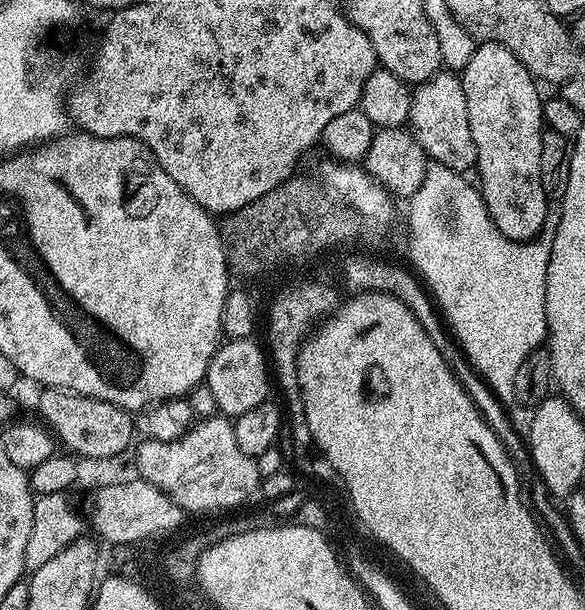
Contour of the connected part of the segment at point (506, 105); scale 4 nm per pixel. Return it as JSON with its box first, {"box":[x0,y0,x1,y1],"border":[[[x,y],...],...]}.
{"box":[460,42,548,242],"border":[[[480,42],[473,53],[473,55],[466,60],[463,70],[460,74],[462,87],[465,89],[466,105],[468,106],[469,127],[470,133],[473,136],[474,148],[477,149],[475,171],[479,173],[479,190],[484,203],[493,218],[494,224],[505,237],[510,240],[517,240],[519,242],[530,242],[534,238],[538,238],[540,230],[544,227],[545,215],[547,215],[548,198],[544,189],[541,186],[541,141],[543,140],[543,133],[545,124],[543,122],[543,97],[540,97],[537,81],[513,53],[509,49],[501,45],[499,42]]]}

